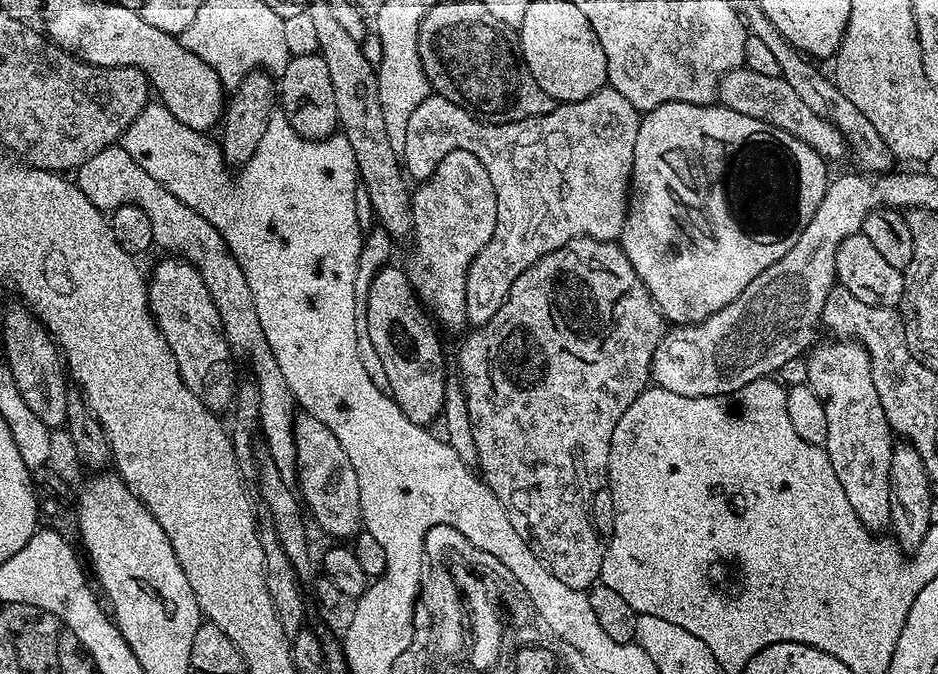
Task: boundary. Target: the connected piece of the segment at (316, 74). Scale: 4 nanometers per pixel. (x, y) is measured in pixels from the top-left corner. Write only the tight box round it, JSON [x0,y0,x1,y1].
[278,54,337,140]

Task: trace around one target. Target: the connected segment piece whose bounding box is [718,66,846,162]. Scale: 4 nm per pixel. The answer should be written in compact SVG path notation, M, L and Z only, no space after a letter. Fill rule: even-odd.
M743 66L730 70L720 80L718 100L723 107L738 110L738 114L764 120L767 124L792 132L799 140L807 140L825 161L833 162L832 160L840 160L843 156L845 159L844 137L830 121L814 114L814 110L810 110L810 106L806 106L806 102L794 94L794 86L790 86L790 82L786 82L780 75L770 78L767 74L758 74Z

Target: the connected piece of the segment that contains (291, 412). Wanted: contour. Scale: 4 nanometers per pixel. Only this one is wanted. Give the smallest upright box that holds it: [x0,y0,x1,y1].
[74,146,298,470]

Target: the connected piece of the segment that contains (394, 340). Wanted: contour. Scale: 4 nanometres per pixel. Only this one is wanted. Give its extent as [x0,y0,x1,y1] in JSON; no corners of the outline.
[366,267,446,426]

